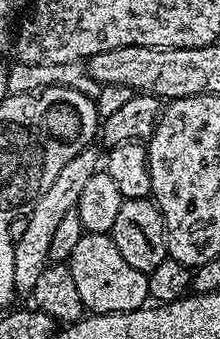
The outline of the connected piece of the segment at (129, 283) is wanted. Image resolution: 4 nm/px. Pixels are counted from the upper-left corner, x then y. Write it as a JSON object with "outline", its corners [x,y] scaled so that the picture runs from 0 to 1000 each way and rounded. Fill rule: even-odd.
{"outline":[[[405,684],[355,714],[336,749],[300,770],[318,808],[336,808],[336,835],[355,844],[355,867],[373,876],[386,912],[405,923],[555,926],[605,920],[677,894],[673,817],[650,802],[609,796],[536,726],[518,726],[505,693],[468,684]]]}

